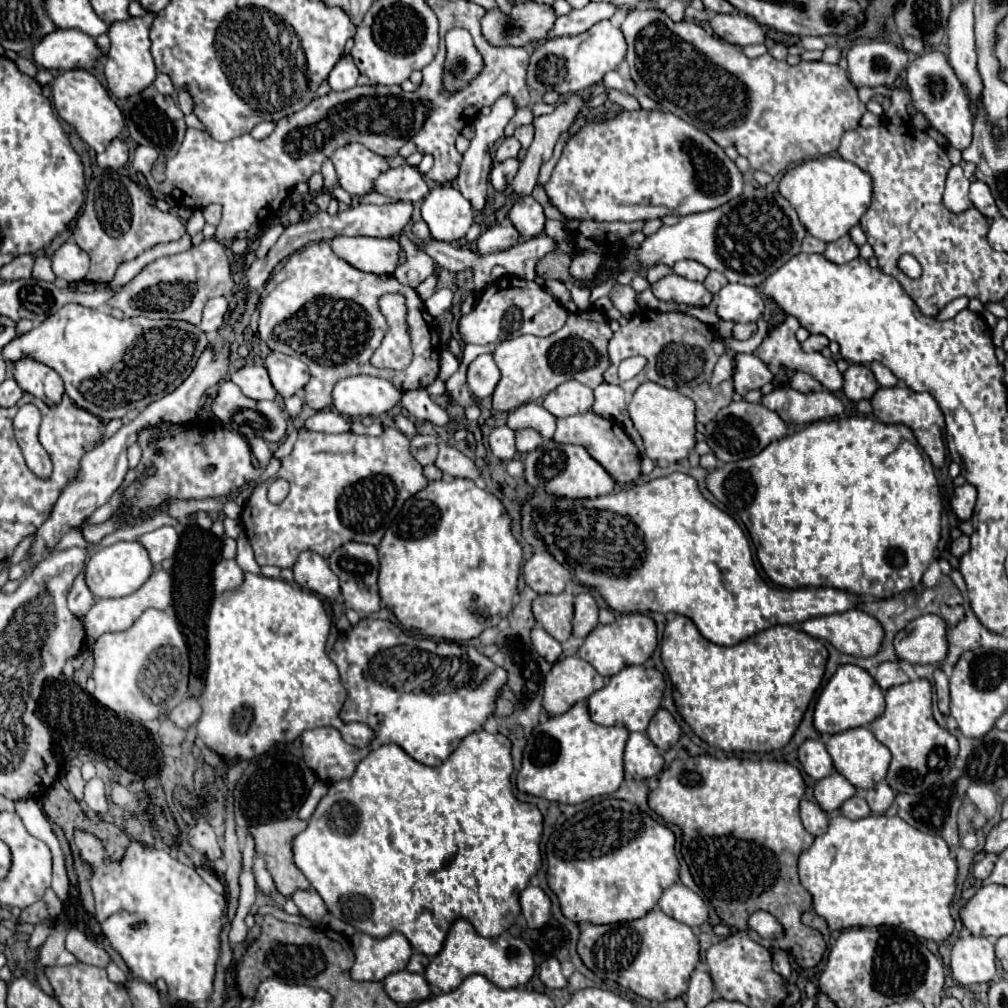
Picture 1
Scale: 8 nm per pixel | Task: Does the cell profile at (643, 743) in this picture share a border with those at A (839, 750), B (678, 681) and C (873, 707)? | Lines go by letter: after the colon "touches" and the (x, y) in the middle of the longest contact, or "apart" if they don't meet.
A: apart
B: apart
C: apart

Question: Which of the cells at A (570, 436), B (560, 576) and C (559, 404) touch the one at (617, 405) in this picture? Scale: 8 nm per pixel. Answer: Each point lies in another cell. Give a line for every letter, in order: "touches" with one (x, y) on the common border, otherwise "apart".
A: touches (602, 416)
B: apart
C: touches (594, 399)

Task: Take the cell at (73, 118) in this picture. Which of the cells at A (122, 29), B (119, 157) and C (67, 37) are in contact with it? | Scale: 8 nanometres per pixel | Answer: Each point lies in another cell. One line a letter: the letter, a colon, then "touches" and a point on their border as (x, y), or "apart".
A: touches (112, 95)
B: touches (108, 145)
C: touches (74, 69)

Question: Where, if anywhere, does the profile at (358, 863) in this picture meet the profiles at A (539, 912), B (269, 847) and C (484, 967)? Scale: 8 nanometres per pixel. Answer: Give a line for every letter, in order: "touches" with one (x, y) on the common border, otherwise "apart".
A: touches (519, 898)
B: touches (294, 861)
C: touches (473, 927)

